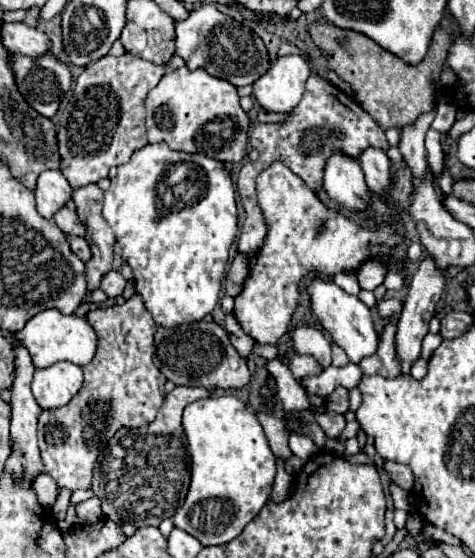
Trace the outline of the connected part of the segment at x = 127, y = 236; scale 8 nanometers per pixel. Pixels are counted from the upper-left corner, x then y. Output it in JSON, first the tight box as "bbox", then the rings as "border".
{"bbox":[104,144,238,328],"border":[[[146,144],[118,168],[110,188],[104,192],[104,218],[122,246],[122,258],[134,270],[136,290],[142,294],[154,322],[174,328],[184,322],[202,320],[218,304],[230,246],[238,234],[234,186],[224,164],[204,154],[170,150],[166,144]]]}

